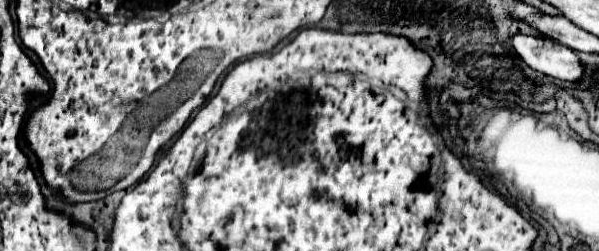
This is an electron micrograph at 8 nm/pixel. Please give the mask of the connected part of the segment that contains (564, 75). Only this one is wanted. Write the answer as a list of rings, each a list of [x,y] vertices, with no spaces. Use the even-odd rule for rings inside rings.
[[[514,34],[512,50],[518,60],[528,64],[532,70],[554,76],[558,80],[574,82],[582,76],[582,64],[578,56],[548,36],[526,36]]]

